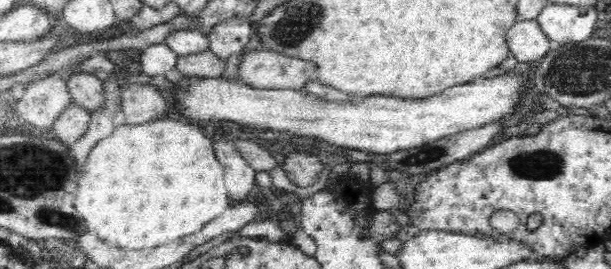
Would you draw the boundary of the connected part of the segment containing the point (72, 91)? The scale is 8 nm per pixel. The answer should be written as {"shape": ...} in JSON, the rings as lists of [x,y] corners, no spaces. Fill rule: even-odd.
{"shape":[[[89,73],[74,74],[65,84],[73,103],[82,105],[90,112],[103,102],[102,82]]]}

